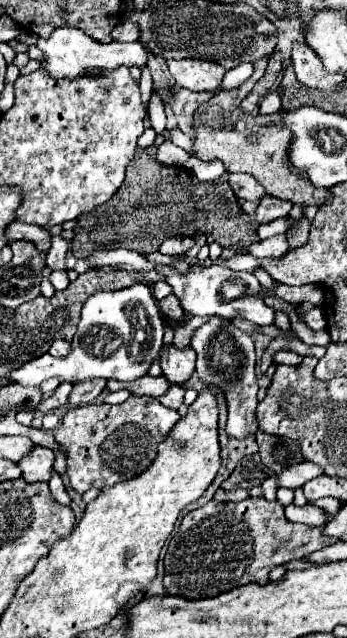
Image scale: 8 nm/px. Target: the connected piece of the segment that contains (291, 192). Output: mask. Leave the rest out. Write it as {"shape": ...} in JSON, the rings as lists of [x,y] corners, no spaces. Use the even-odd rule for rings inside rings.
{"shape":[[[261,58],[255,62],[255,72],[245,84],[233,90],[221,90],[217,92],[209,102],[201,104],[195,114],[195,152],[203,160],[221,160],[227,168],[227,172],[247,172],[251,174],[269,194],[265,198],[257,212],[255,212],[255,224],[267,224],[277,218],[285,218],[293,204],[301,206],[321,206],[331,200],[329,190],[319,190],[311,182],[305,182],[303,178],[297,178],[297,174],[289,168],[287,148],[291,142],[291,132],[281,126],[281,116],[249,116],[241,110],[241,100],[252,90],[255,83],[265,74],[269,58]],[[199,120],[205,120],[199,124]],[[289,202],[293,204],[289,204]]]}

